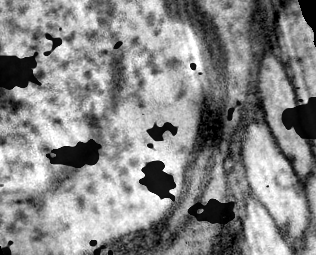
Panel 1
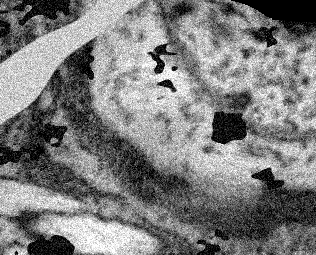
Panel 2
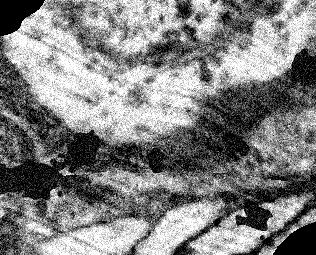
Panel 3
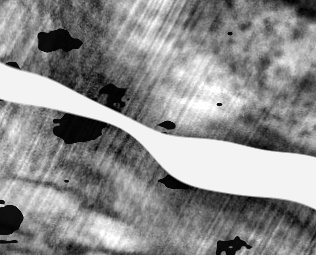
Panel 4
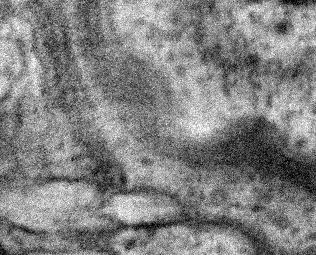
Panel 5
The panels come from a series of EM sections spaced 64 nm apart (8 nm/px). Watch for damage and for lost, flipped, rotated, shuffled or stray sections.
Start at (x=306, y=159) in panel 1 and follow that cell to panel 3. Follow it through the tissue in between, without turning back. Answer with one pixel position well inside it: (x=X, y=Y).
(x=240, y=233)

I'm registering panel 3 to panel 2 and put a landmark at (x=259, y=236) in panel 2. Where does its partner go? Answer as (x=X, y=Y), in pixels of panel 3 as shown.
(x=252, y=158)

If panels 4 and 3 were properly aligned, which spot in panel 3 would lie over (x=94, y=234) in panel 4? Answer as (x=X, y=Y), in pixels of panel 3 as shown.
(x=185, y=225)

